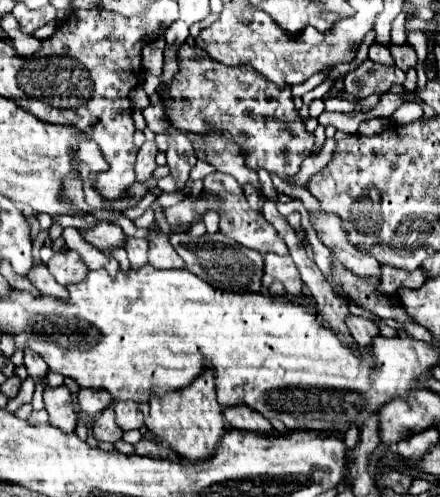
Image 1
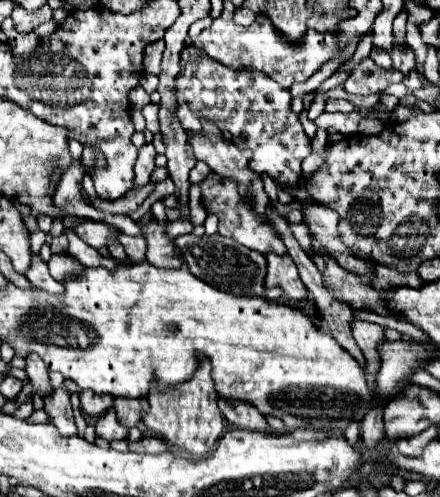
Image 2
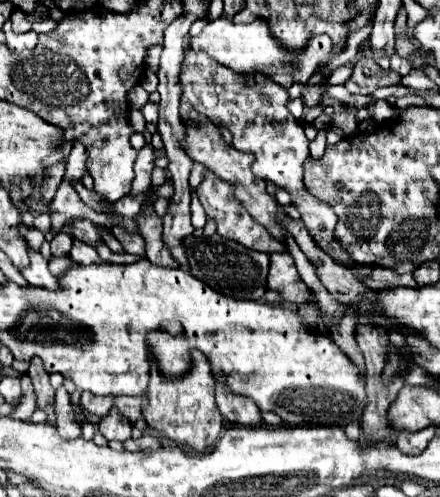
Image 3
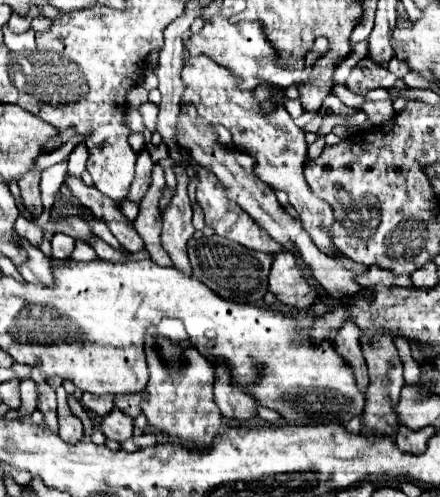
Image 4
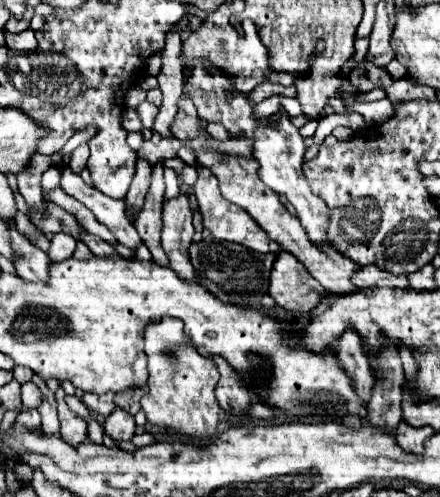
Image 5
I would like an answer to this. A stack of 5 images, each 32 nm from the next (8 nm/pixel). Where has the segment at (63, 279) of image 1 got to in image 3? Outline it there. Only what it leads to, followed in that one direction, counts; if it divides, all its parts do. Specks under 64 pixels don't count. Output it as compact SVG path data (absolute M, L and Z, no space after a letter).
M52 256L52 260L48 262L50 272L52 272L52 276L56 276L56 278L60 278L66 270L70 270L72 264L74 264L74 262L72 262L70 256Z

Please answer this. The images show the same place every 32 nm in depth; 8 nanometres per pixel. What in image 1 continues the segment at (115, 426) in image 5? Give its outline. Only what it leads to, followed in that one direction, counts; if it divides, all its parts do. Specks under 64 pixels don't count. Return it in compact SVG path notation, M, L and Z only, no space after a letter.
M104 408L104 412L100 412L92 424L92 434L98 442L118 442L122 432L114 422L114 410L112 408Z

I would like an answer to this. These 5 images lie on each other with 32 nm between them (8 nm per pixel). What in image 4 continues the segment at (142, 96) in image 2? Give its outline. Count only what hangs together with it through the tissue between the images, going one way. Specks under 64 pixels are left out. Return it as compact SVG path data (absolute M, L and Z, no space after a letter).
M136 86L136 88L132 88L132 92L128 92L130 108L140 108L144 102L148 102L148 92L142 86Z

